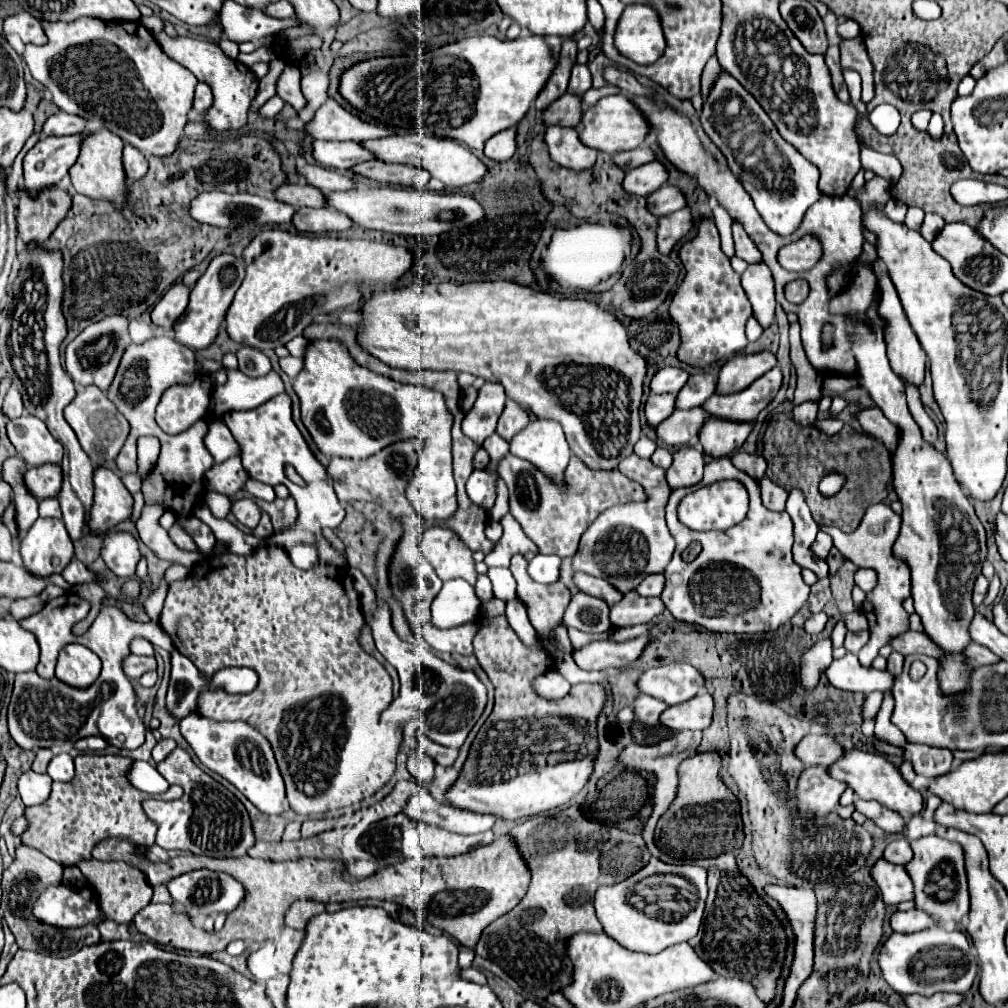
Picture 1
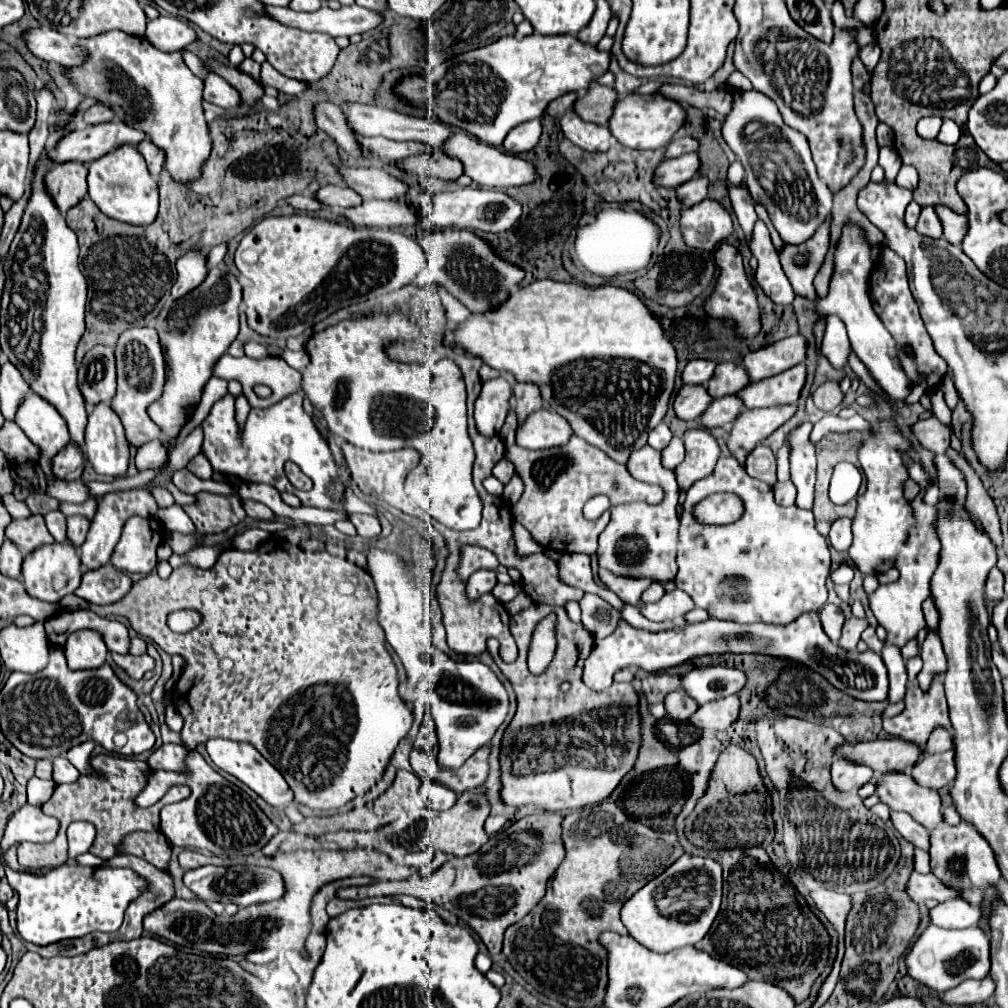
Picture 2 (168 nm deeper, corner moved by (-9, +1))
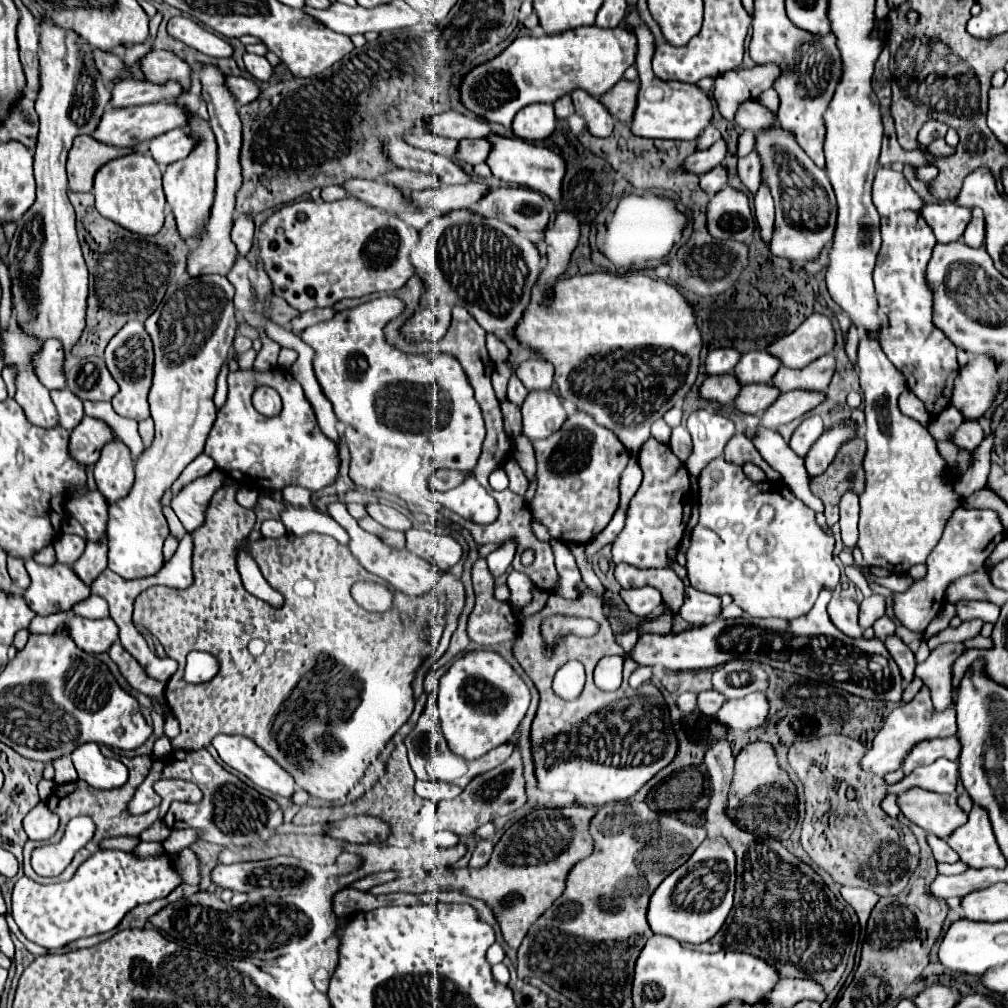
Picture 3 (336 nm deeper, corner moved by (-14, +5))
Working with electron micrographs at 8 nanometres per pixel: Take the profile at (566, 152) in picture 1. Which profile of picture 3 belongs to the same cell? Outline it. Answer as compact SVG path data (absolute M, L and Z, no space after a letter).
M574 92L572 94L576 114L586 122L586 128L596 138L608 138L614 130L614 118L608 114L608 110L600 104L598 98L592 98L586 92Z

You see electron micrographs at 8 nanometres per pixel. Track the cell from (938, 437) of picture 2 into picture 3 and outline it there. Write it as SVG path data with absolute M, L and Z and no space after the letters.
M974 420L962 422L960 428L952 434L954 444L958 444L962 448L968 448L968 450L974 450L982 442L982 438L984 438L984 432L982 432L980 424L974 422Z

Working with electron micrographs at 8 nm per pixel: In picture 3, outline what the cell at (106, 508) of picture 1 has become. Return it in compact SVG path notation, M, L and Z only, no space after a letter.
M108 536L100 538L100 542L88 542L84 554L72 564L74 572L90 584L104 568L108 566Z

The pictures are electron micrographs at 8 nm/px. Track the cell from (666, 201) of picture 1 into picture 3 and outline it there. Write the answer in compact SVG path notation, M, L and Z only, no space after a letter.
M718 166L718 168L714 168L714 170L700 176L700 188L708 196L714 196L724 186L726 186L726 168L722 168L722 166Z

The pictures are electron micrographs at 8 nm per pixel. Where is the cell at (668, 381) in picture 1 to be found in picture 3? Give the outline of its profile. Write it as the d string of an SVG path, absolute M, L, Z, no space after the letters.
M718 348L718 350L712 350L708 356L706 356L706 374L714 376L714 374L726 374L726 372L732 372L734 368L734 362L738 362L738 352L734 348Z

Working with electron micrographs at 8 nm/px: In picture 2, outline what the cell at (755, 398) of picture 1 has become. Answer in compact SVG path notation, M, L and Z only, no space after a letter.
M801 362L773 378L751 382L749 388L743 388L741 392L737 392L737 396L745 402L747 408L795 404L805 386L805 376L807 376L807 368Z

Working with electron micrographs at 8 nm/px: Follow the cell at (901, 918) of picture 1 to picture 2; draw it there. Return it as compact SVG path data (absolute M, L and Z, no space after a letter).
M955 898L937 904L931 910L931 922L941 928L971 928L983 918L981 906L969 904L967 900Z

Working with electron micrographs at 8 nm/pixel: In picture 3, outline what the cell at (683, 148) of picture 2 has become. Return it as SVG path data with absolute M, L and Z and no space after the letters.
M710 124L710 126L706 126L704 130L702 130L702 134L698 136L698 150L704 150L704 148L710 148L710 144L714 144L716 140L720 138L720 132Z

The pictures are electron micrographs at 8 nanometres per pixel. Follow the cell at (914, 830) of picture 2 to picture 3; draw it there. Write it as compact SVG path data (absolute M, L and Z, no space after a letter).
M926 834L926 842L932 848L932 854L938 862L956 862L958 860L958 854L942 838L938 838L934 834Z

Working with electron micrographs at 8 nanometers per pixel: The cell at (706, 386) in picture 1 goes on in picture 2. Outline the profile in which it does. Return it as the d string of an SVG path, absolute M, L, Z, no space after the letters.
M721 362L713 374L713 378L707 384L707 390L713 398L737 394L741 388L749 384L749 374L745 372L745 366L735 362Z

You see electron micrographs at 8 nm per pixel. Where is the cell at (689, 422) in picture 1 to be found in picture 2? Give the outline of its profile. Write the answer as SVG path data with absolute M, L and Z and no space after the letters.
M731 394L731 396L723 396L723 398L717 398L713 400L713 404L705 410L705 414L697 420L699 426L703 428L729 428L731 422L739 416L739 412L743 410L745 406L741 404L739 396L737 394Z

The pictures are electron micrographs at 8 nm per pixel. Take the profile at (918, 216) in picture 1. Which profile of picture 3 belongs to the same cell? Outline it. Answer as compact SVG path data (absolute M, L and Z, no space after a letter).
M940 202L940 204L926 204L920 210L926 224L930 224L938 242L954 242L960 240L966 220L970 220L970 208L958 206L954 202Z

